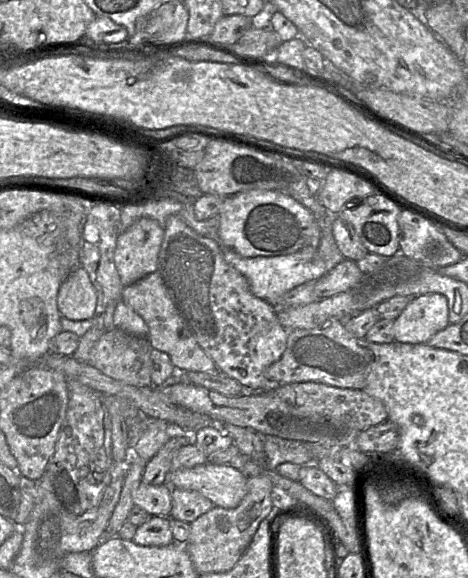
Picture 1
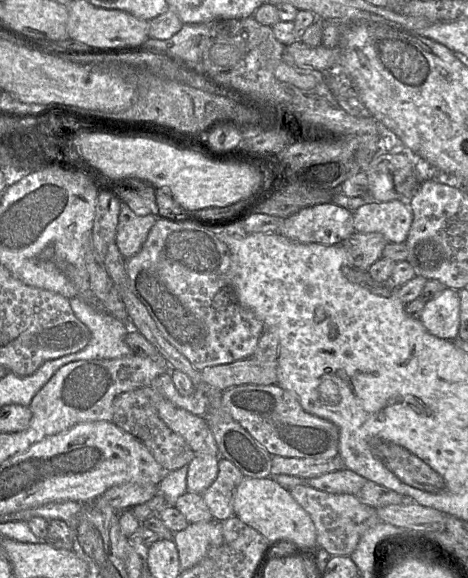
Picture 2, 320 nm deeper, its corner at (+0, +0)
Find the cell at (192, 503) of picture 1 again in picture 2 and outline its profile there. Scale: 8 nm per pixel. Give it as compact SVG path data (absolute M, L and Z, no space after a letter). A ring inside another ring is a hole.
M220 459L215 481L202 494L214 520L223 521L234 516L233 502L244 475L230 461Z

